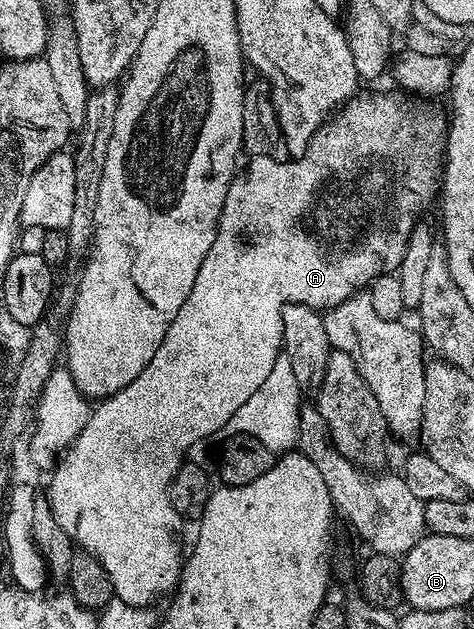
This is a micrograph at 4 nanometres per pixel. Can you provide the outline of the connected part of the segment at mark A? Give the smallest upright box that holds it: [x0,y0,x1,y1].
[51,93,447,607]

